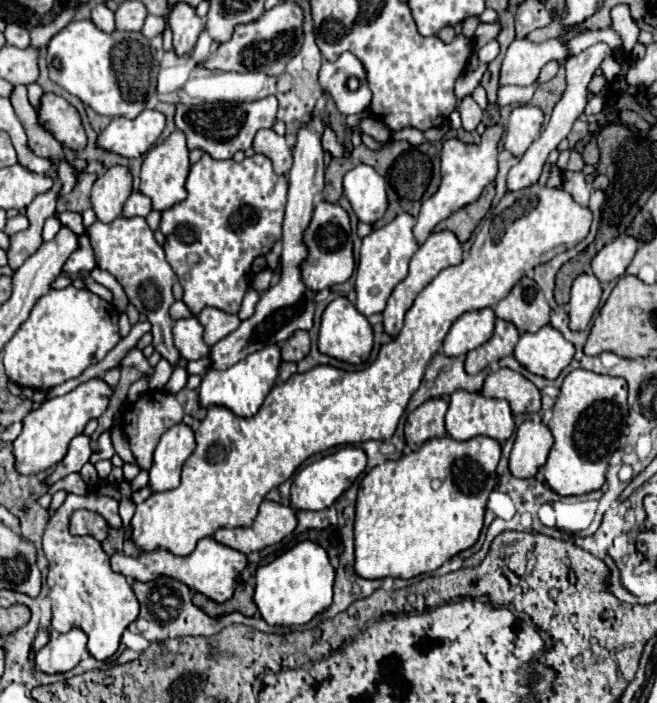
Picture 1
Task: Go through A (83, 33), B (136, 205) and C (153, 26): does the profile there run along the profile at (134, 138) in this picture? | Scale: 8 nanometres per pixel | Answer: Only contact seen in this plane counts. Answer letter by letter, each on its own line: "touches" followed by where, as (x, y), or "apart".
A: touches (130, 118)
B: apart
C: apart

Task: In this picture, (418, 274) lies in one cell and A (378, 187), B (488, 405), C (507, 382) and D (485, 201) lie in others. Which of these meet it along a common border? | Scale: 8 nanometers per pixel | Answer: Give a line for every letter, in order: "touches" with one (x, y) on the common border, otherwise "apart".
A: apart
B: apart
C: apart
D: touches (451, 232)

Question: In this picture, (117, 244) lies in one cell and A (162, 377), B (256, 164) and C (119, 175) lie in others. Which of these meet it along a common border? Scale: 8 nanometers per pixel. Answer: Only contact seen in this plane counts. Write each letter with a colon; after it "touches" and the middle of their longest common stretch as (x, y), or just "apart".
A: touches (167, 360)
B: touches (169, 263)
C: touches (108, 222)

